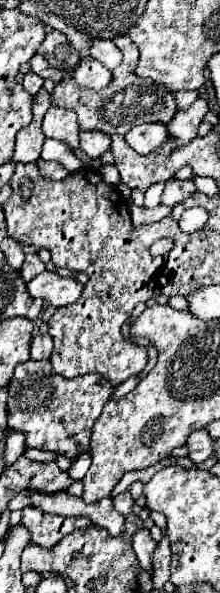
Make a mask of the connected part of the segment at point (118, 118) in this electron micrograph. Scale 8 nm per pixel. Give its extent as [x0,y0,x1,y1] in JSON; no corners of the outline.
[52,35,178,135]

